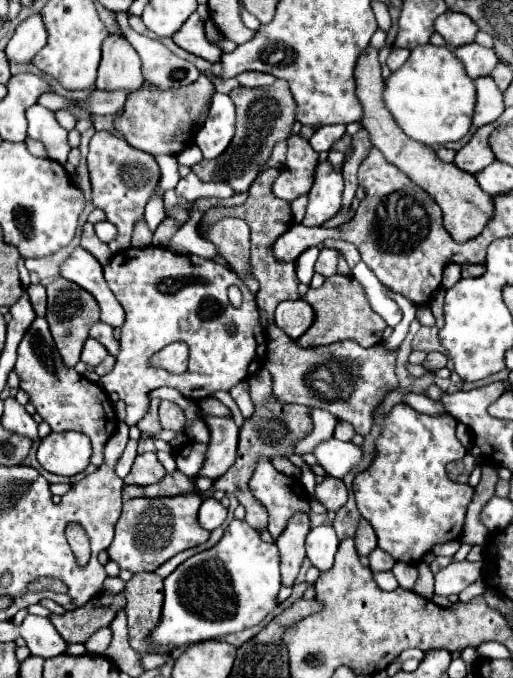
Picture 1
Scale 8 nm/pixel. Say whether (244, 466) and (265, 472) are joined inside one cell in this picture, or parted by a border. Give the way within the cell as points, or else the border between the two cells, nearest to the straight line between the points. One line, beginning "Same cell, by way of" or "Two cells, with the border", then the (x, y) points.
Two cells, with the border (267, 529), (268, 511), (251, 493), (249, 483), (256, 471), (260, 458), (269, 458), (271, 460)

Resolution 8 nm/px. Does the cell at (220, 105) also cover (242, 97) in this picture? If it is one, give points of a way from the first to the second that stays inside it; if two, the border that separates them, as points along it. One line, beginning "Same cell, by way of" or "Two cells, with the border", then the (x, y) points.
Two cells, with the border (203, 159), (219, 158), (227, 150), (234, 137), (236, 113), (234, 103), (229, 94)

